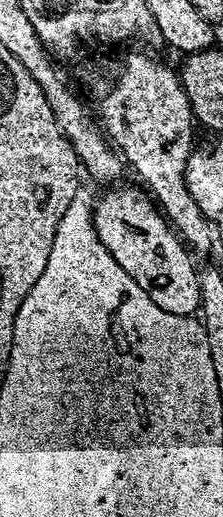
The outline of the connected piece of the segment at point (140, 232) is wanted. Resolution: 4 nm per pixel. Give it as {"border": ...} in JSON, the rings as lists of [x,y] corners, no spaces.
{"border":[[[110,186],[110,191],[98,203],[96,200],[93,207],[93,225],[99,241],[139,285],[139,289],[143,289],[143,293],[147,293],[147,297],[159,305],[159,309],[176,315],[192,316],[199,307],[200,287],[198,268],[189,260],[190,252],[171,230],[158,204],[147,197],[140,186],[117,186]]]}

